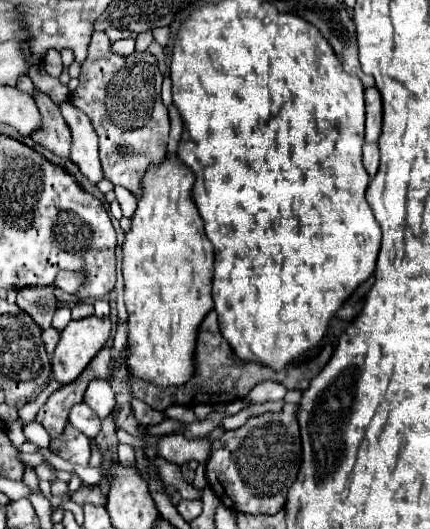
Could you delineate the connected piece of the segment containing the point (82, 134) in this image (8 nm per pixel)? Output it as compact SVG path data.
M70 101L60 105L60 111L72 131L72 155L70 159L78 165L82 175L96 185L102 179L102 167L98 159L98 135L90 119L76 109Z

